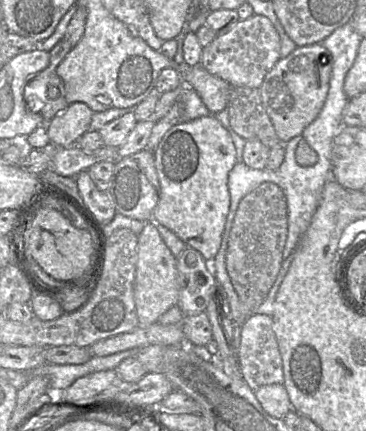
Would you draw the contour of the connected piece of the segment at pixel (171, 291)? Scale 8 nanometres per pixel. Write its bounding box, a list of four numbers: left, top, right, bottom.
[134,222,179,328]

